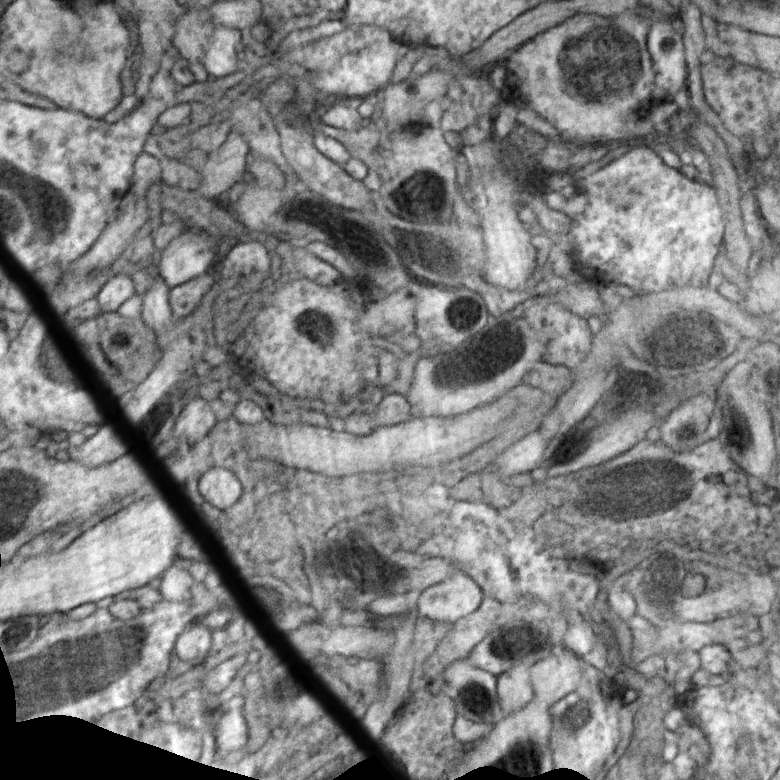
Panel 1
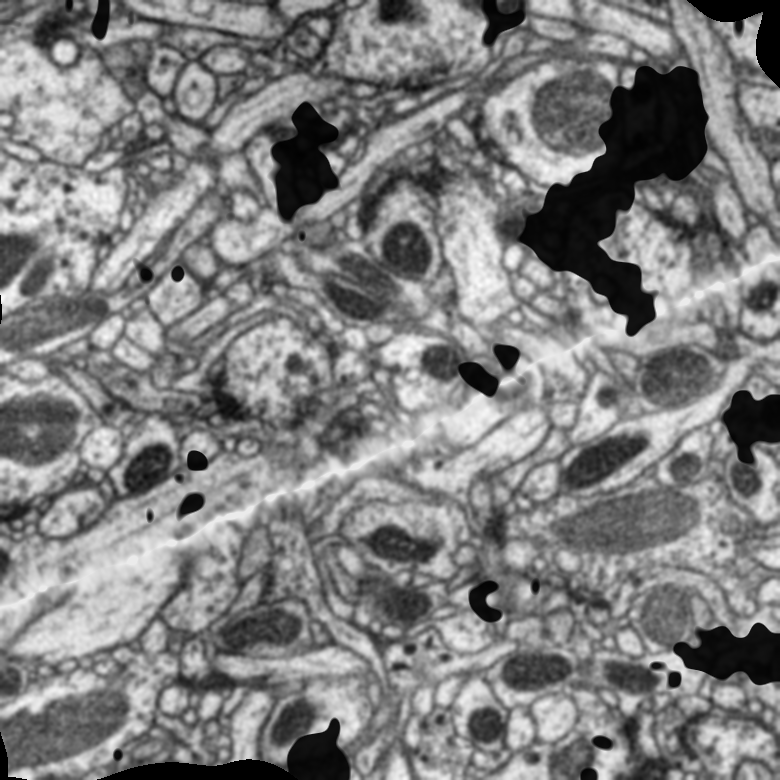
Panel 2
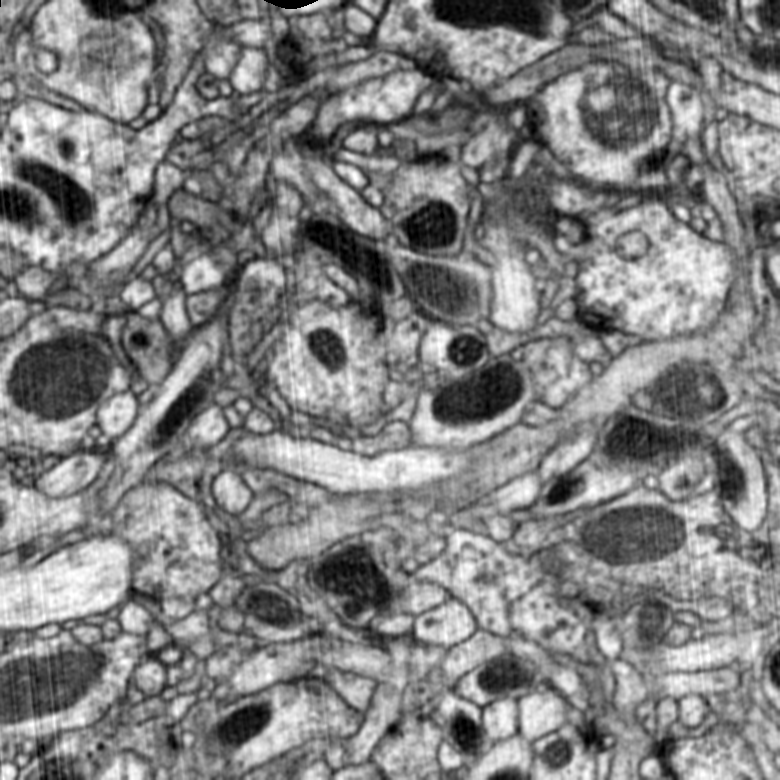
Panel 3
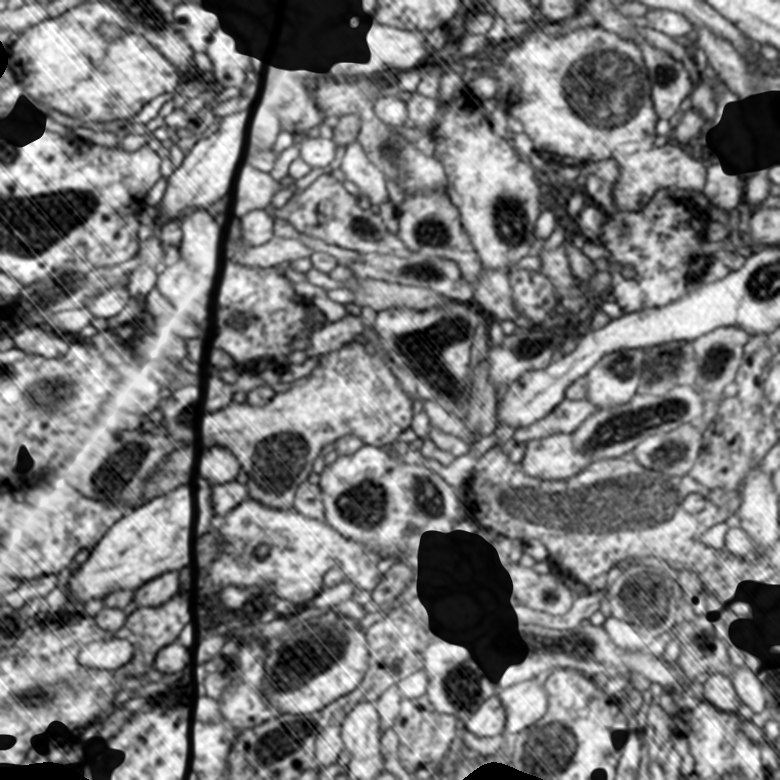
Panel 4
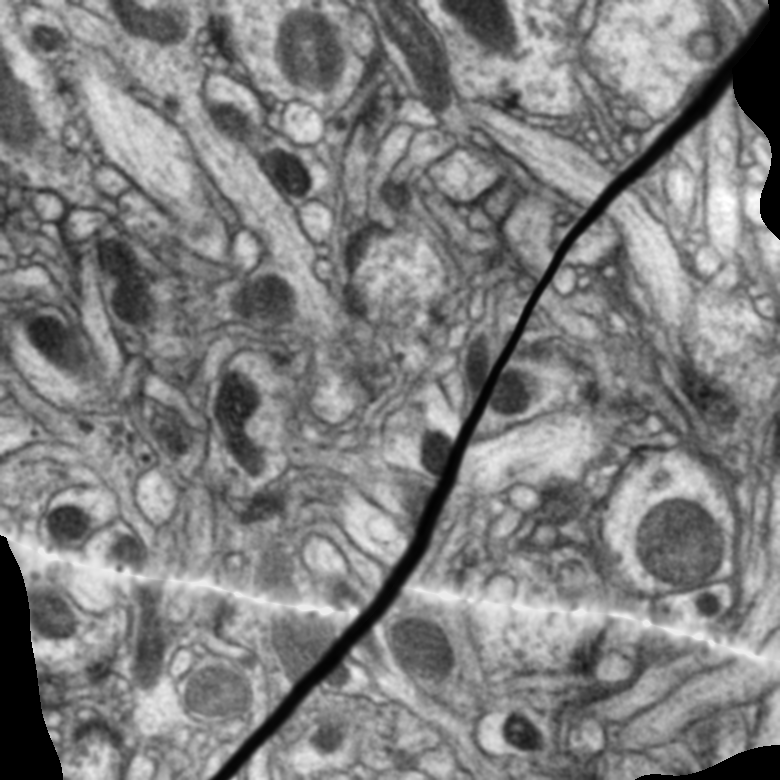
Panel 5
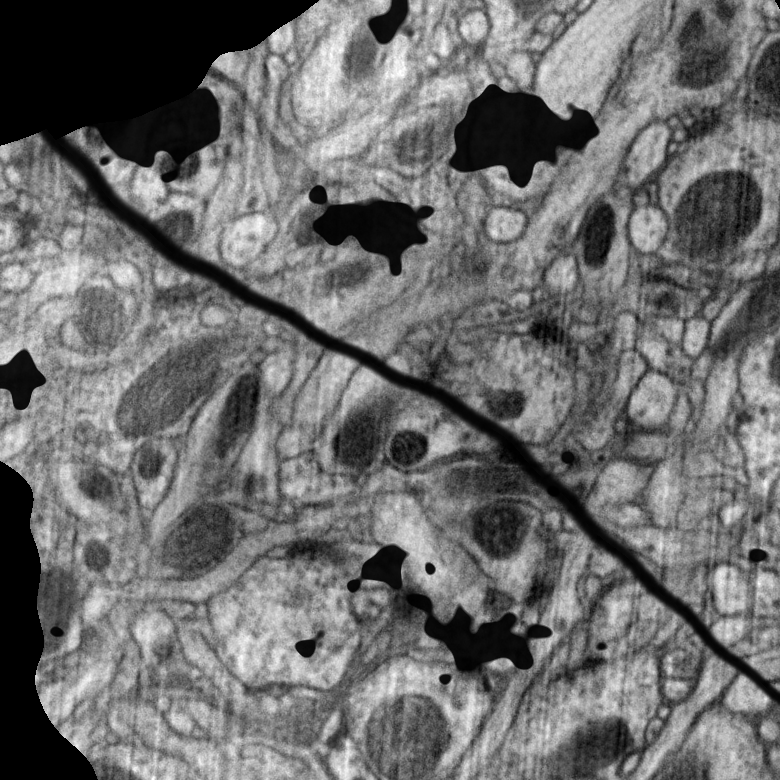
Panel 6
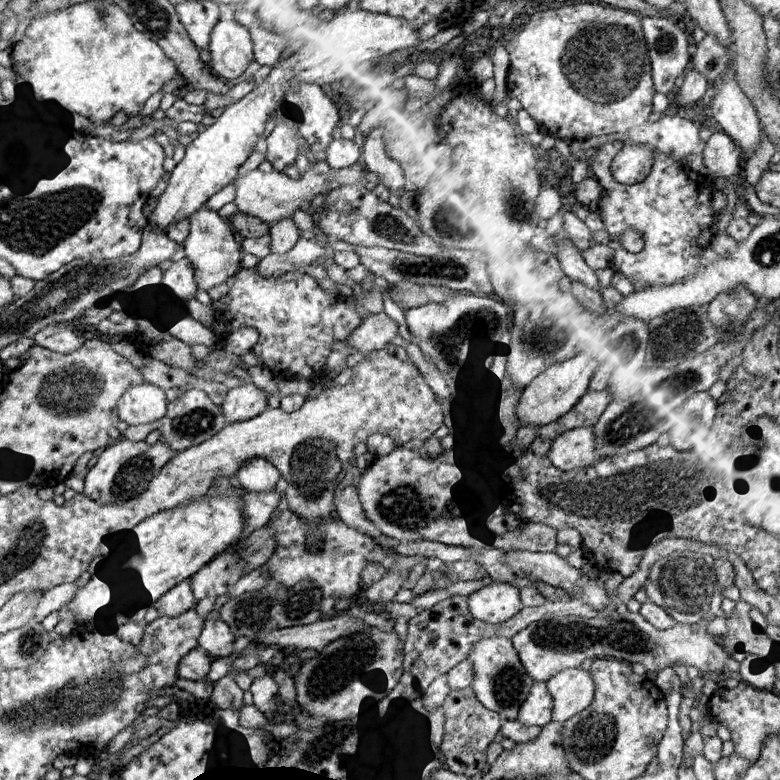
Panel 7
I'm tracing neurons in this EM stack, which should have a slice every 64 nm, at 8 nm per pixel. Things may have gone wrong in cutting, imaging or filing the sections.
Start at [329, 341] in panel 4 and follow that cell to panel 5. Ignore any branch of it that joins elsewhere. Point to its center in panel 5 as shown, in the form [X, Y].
[413, 356]

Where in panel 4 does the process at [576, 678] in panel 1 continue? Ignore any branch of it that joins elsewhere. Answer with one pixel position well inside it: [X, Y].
[525, 704]

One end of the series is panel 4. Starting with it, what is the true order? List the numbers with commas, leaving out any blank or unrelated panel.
4, 7, 5, 2, 6, 1, 3

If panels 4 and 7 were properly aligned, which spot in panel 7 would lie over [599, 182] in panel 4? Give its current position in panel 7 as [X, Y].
[602, 156]

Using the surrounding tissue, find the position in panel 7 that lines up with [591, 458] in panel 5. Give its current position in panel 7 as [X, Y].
[510, 135]

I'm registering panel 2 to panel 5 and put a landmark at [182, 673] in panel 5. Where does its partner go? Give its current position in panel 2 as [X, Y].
[642, 646]

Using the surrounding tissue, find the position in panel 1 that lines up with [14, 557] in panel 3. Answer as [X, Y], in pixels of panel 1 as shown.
[48, 537]

